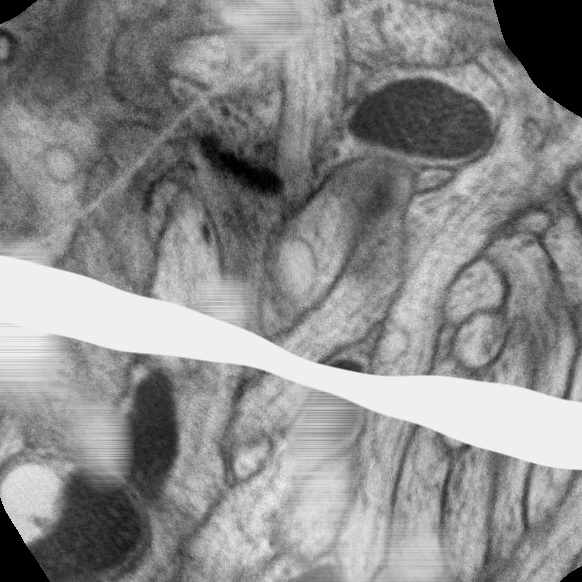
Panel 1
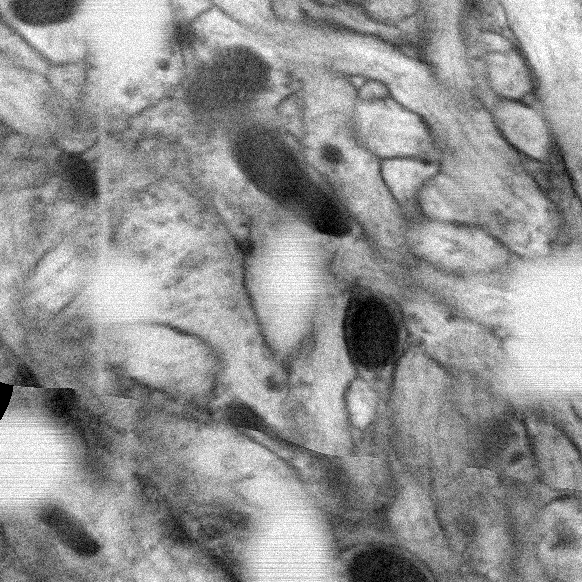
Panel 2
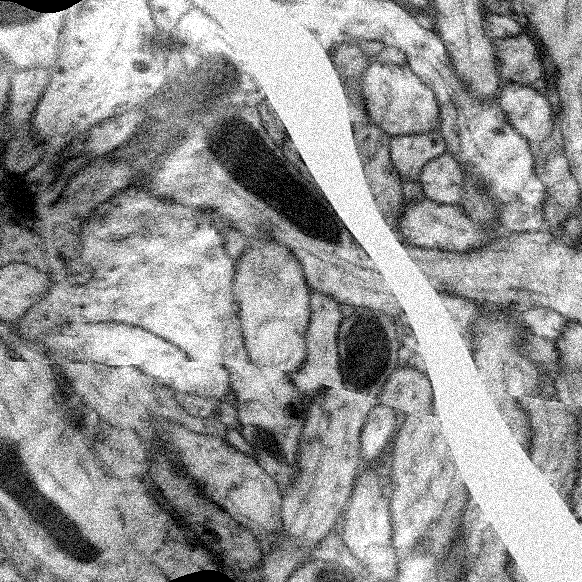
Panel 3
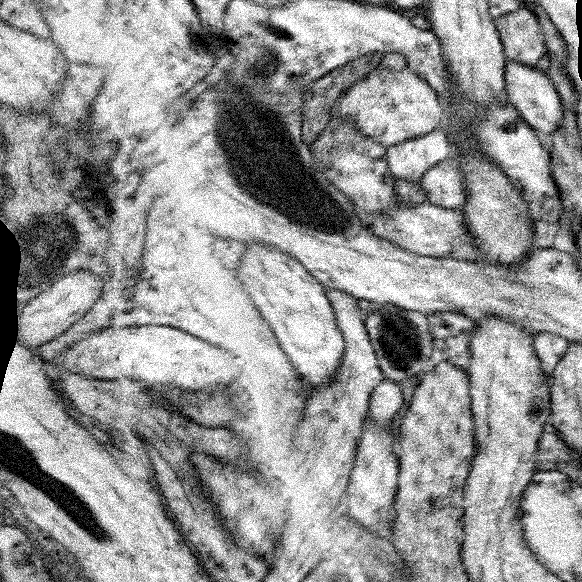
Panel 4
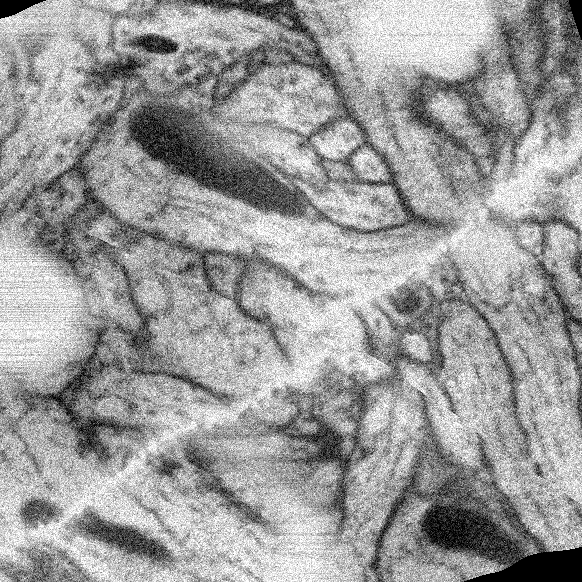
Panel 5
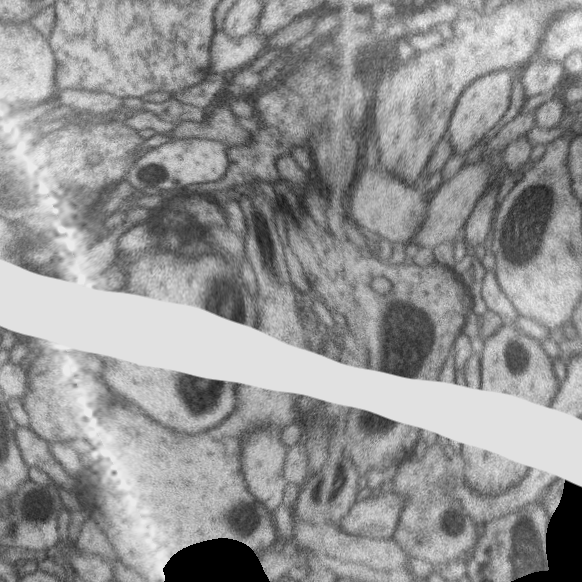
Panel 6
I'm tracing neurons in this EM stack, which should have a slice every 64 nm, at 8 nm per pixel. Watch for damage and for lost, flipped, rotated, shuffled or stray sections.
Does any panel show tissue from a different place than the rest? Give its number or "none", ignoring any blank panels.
6

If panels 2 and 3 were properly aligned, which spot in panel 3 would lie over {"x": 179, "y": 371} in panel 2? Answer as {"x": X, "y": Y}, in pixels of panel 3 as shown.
{"x": 201, "y": 379}

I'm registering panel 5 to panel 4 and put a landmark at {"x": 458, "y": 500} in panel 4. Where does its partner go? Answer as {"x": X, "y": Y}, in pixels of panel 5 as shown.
{"x": 521, "y": 426}

